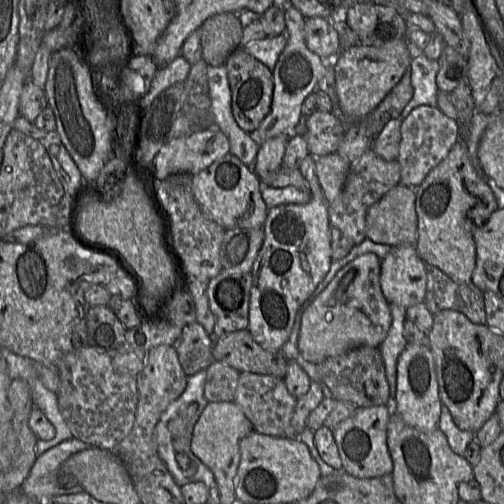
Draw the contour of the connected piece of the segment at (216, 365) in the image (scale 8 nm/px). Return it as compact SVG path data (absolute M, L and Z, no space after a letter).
M213 361L206 371L204 396L207 401L233 402L240 372L219 361Z

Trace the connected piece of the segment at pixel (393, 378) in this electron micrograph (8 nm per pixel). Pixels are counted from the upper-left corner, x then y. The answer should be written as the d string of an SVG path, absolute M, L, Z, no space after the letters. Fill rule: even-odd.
M390 304L390 310L392 314L392 324L386 339L379 346L390 389L390 397L388 402L389 407L394 406L395 404L398 358L408 345L404 337L406 309L396 304Z

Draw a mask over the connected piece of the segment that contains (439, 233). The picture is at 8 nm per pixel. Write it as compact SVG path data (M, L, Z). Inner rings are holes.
M459 138L448 155L416 189L418 239L416 249L425 264L433 265L458 282L472 282L476 267L474 227L483 226L498 208L492 189L473 167L464 139Z

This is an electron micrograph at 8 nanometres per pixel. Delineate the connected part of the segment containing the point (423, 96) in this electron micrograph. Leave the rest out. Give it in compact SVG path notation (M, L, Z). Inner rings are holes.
M423 53L411 58L410 69L413 96L398 117L402 121L406 119L414 108L420 105L437 107L437 93L439 90L436 85L436 76L439 67L438 60L429 59Z

